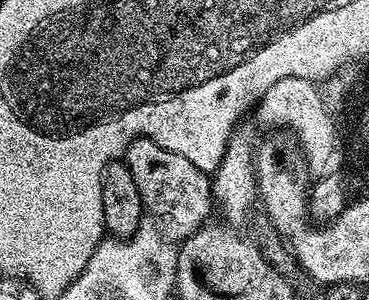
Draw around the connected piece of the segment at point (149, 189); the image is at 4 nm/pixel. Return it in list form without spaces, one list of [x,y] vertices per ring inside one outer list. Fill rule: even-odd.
[[[138,136],[126,148],[123,159],[139,190],[142,205],[154,217],[154,225],[165,239],[180,242],[196,232],[209,218],[215,201],[212,179],[181,154],[159,146],[149,136]]]

